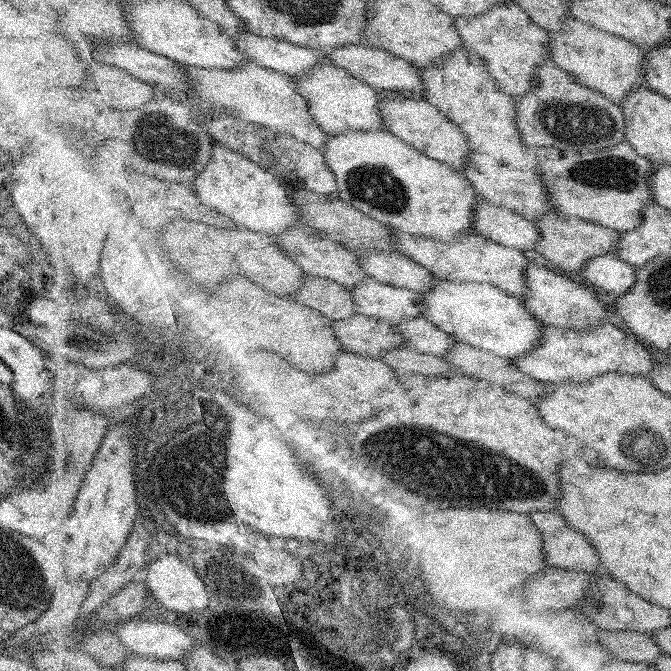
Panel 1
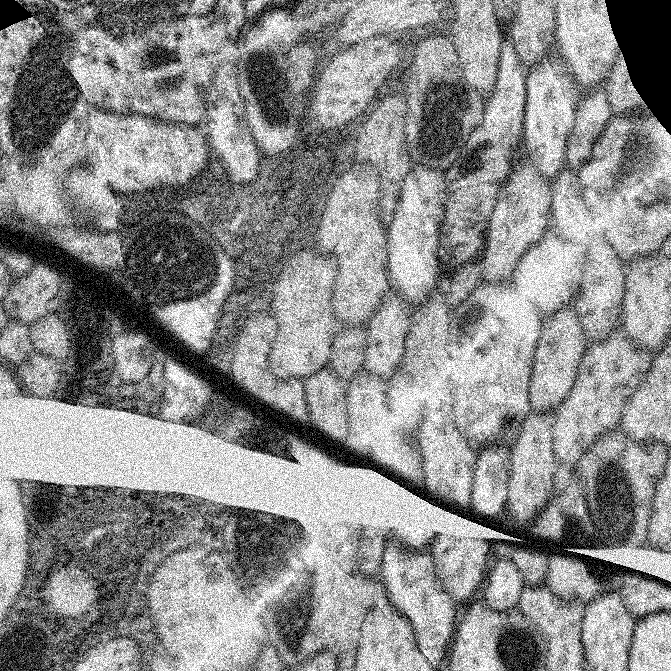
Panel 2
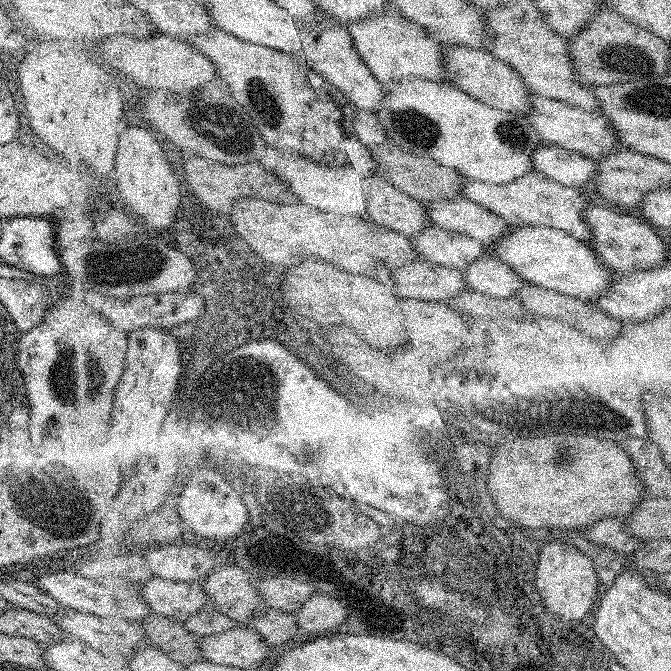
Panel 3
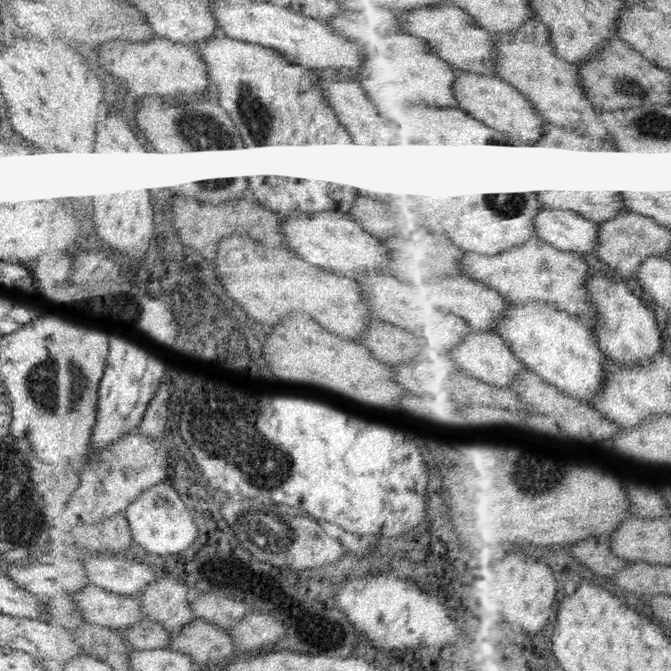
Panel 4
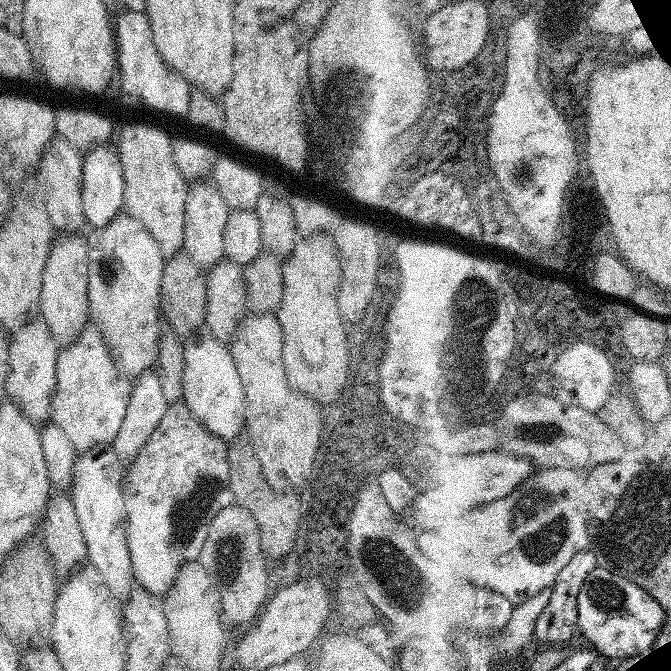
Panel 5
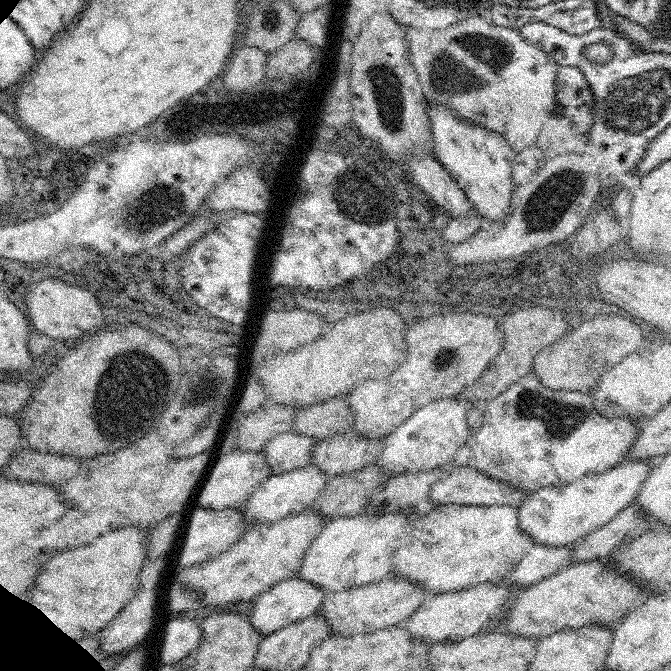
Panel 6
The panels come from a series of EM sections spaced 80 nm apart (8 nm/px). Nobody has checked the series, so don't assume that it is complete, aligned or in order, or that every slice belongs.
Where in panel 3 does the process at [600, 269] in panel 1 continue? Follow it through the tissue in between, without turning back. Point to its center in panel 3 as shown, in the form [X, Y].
[664, 207]

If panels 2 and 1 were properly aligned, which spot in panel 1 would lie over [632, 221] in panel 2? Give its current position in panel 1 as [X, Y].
[349, 19]

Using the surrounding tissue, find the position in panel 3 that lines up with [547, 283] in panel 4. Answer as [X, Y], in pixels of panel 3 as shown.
[563, 215]

